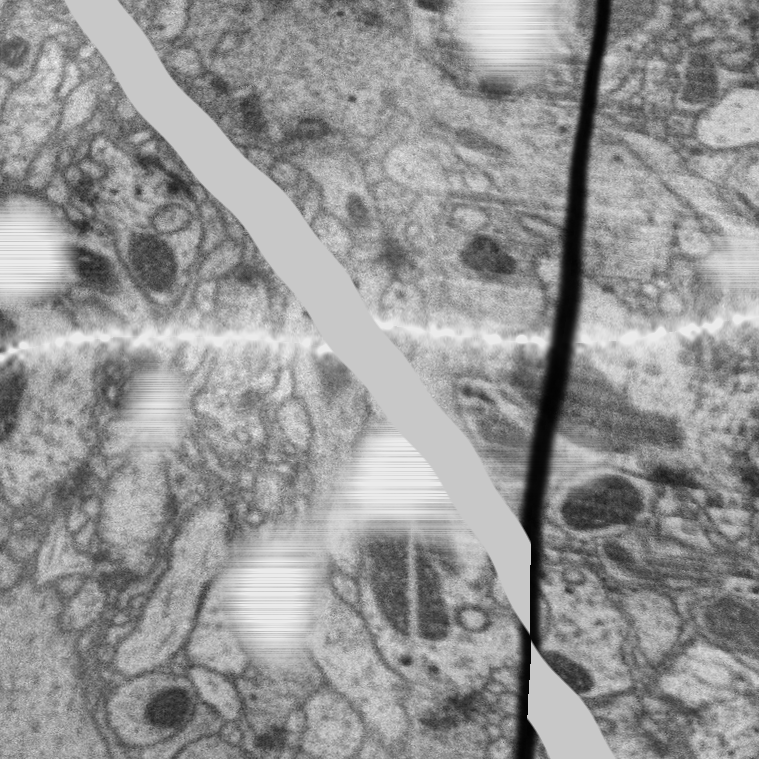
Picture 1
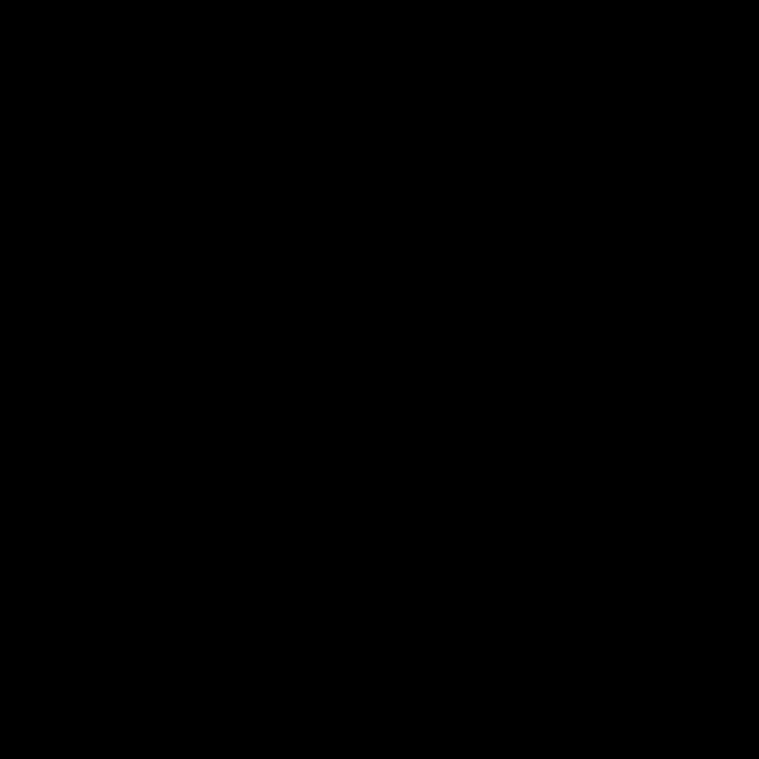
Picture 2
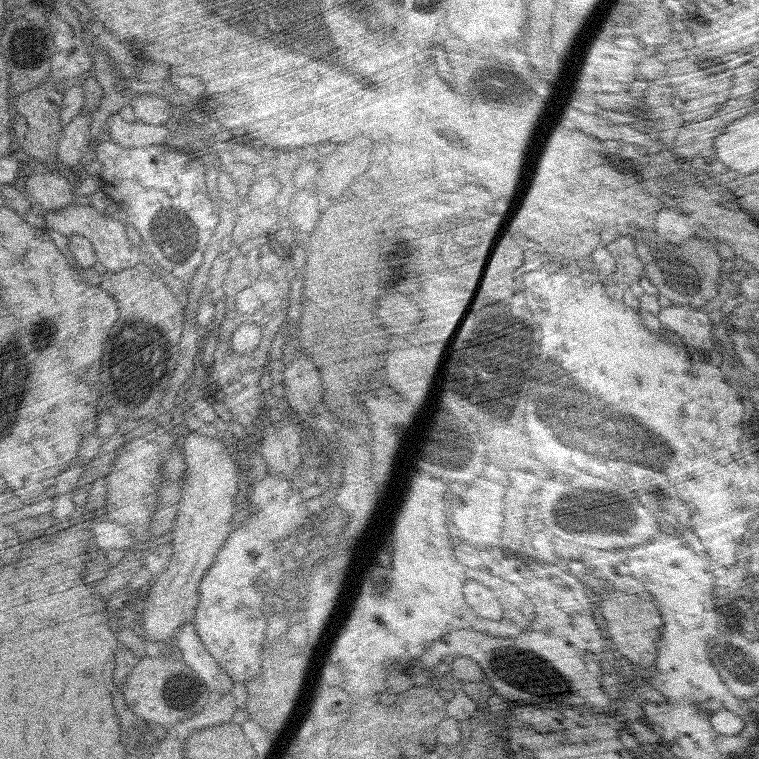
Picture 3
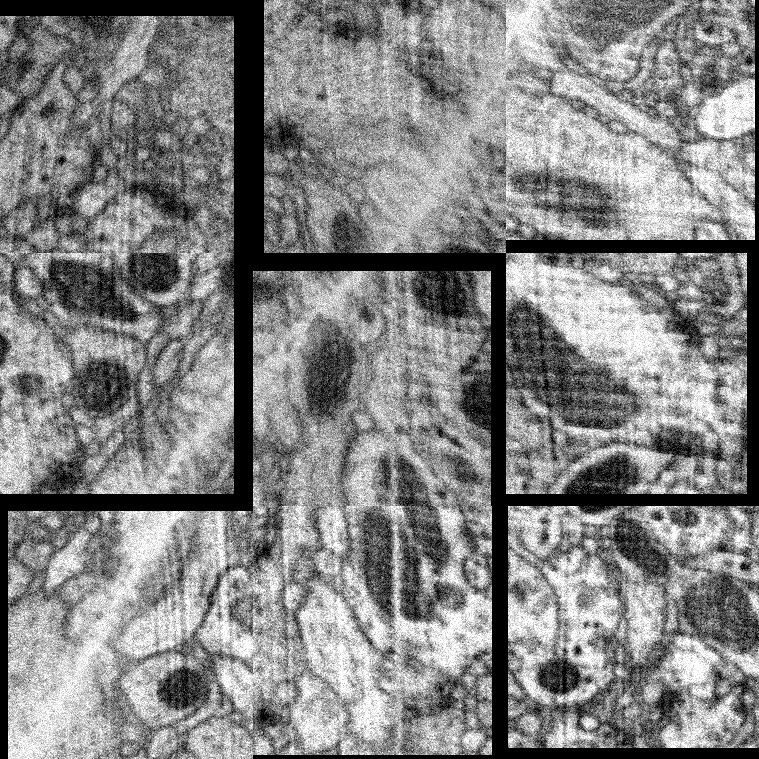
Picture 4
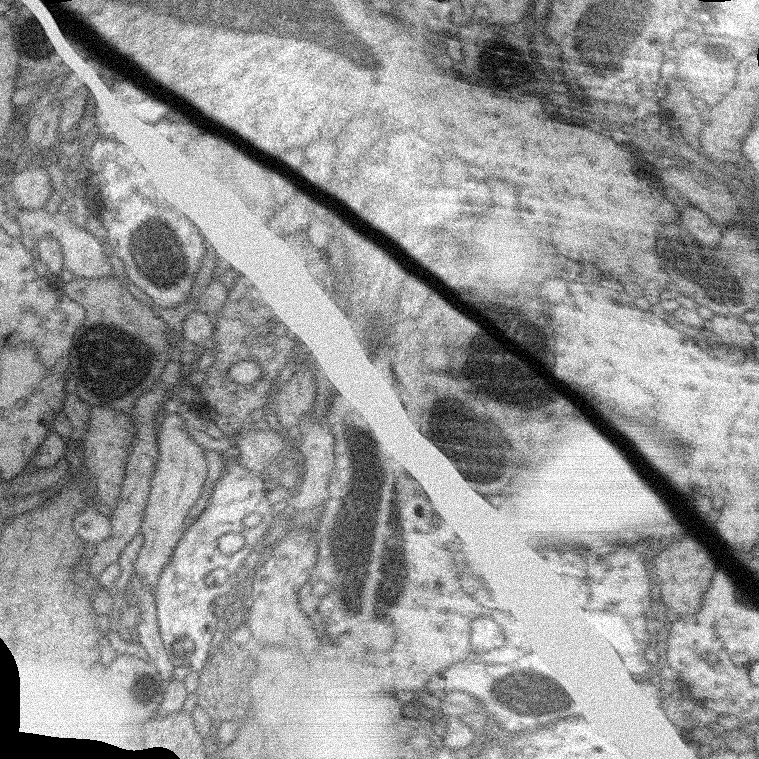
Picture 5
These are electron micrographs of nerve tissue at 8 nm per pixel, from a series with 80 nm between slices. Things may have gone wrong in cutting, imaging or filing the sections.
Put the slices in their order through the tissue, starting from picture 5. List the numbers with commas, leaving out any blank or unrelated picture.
5, 3, 1, 4

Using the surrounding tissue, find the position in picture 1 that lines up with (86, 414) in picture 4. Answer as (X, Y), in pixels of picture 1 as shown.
(110, 415)

